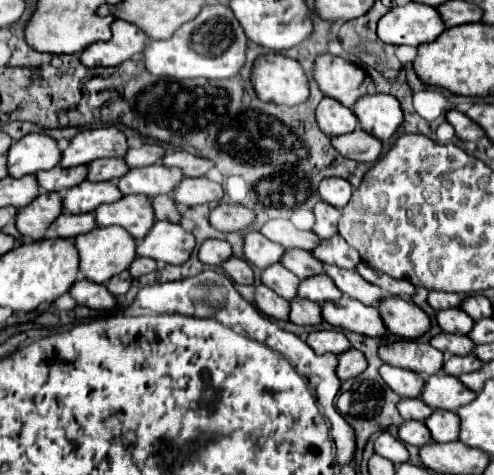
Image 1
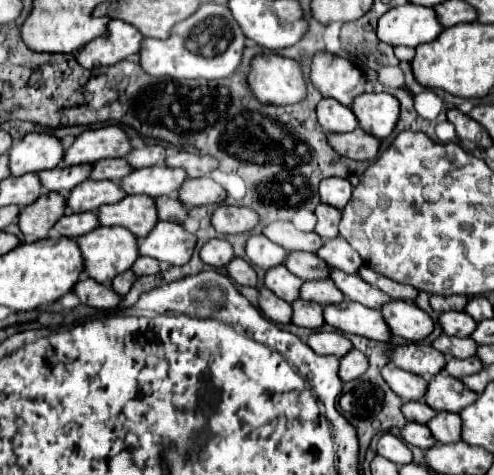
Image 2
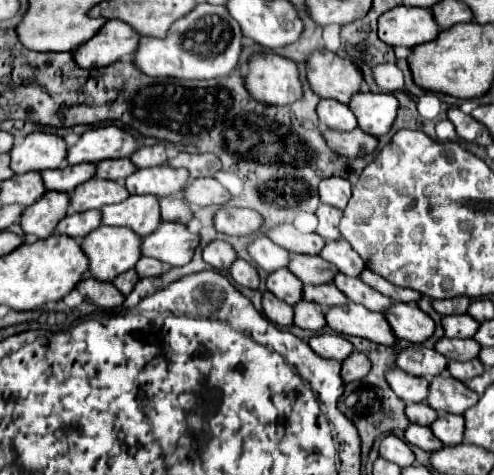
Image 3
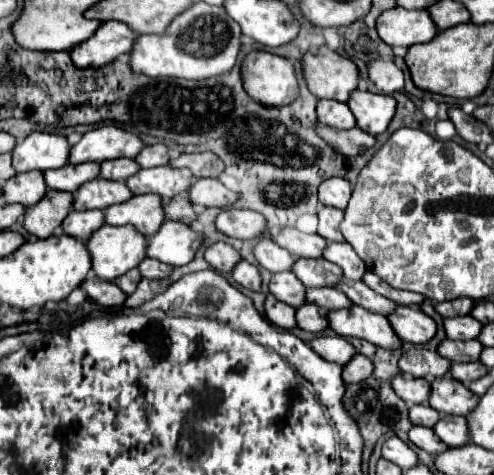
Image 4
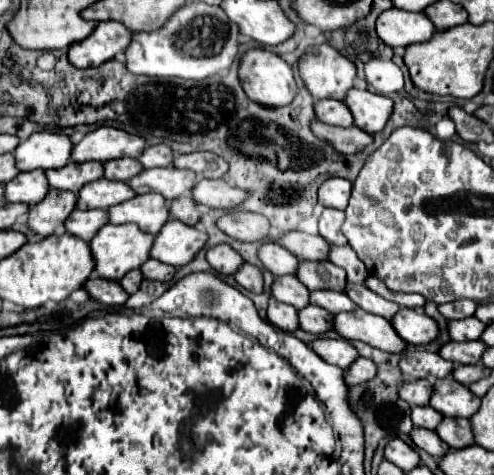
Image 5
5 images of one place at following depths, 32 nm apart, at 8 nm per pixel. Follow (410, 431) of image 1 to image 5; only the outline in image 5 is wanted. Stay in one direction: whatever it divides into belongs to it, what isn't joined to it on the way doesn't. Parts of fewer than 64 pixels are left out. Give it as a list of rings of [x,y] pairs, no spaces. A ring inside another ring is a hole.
[[[418,428],[418,430],[412,432],[412,442],[414,442],[420,450],[428,452],[428,454],[434,456],[434,458],[444,456],[444,454],[450,450],[450,446],[444,444],[444,442],[436,436],[436,432],[428,432],[428,430],[424,430],[424,428]]]

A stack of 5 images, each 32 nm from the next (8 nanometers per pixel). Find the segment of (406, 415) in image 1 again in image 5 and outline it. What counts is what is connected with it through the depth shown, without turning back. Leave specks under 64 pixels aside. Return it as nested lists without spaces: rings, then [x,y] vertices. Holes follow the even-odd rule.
[[[414,406],[412,408],[412,422],[414,422],[414,426],[426,428],[426,430],[436,430],[440,420],[442,420],[440,412],[436,412],[432,406]]]

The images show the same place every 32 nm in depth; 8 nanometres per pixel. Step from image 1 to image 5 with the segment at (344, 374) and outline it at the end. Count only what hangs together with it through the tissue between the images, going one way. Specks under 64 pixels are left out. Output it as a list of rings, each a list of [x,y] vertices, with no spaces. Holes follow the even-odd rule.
[[[358,358],[356,364],[352,364],[352,368],[346,372],[344,380],[348,386],[356,386],[372,380],[374,376],[376,376],[376,364],[368,358]]]

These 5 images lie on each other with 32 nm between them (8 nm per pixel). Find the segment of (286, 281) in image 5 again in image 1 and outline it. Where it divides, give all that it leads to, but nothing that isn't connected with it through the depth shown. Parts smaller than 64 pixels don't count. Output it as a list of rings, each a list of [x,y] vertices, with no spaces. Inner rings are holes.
[[[274,264],[272,268],[262,272],[262,282],[274,290],[278,296],[282,296],[284,300],[292,300],[294,296],[298,296],[298,284],[300,278],[294,276],[290,270],[286,270],[282,264]]]

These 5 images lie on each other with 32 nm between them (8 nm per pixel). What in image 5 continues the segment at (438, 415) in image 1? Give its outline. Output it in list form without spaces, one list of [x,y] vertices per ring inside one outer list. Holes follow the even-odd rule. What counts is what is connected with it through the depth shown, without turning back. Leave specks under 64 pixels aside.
[[[444,418],[440,428],[436,430],[436,434],[452,448],[464,448],[464,446],[472,446],[474,436],[472,436],[472,424],[466,418],[460,420],[452,420],[452,418]]]

